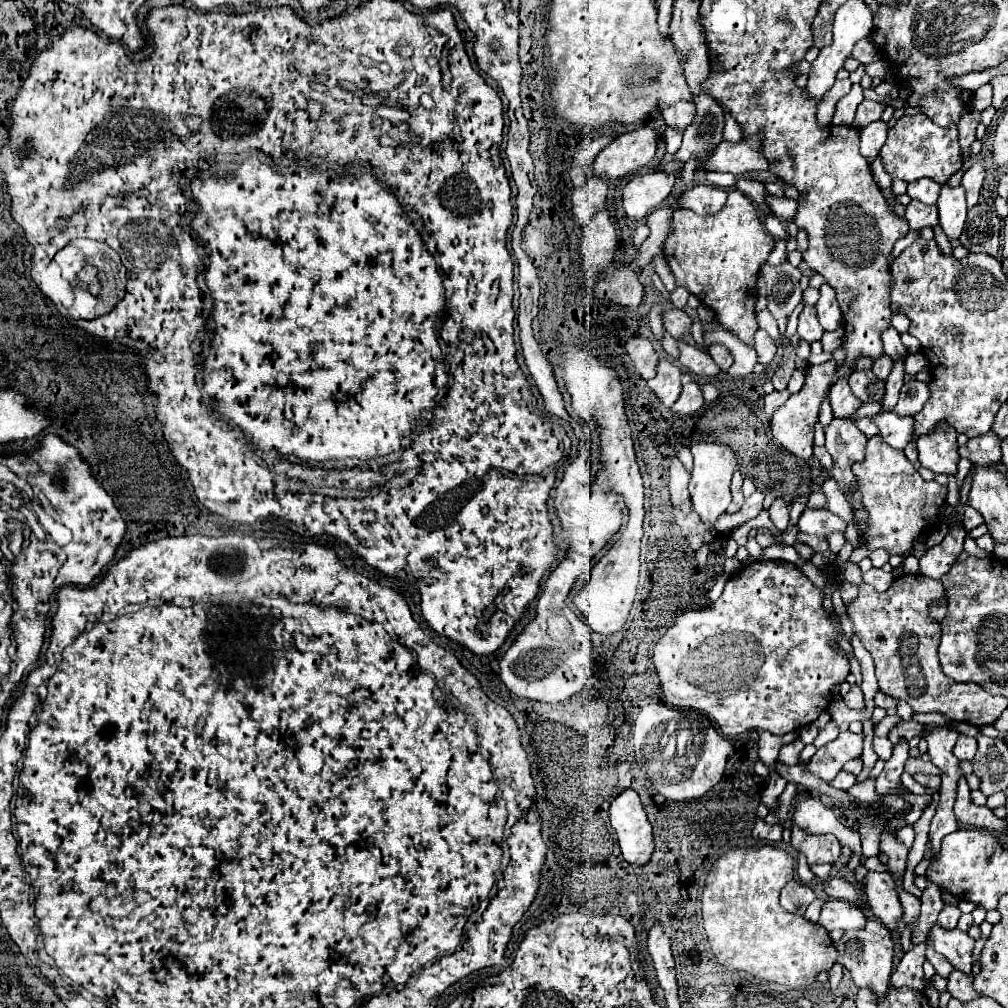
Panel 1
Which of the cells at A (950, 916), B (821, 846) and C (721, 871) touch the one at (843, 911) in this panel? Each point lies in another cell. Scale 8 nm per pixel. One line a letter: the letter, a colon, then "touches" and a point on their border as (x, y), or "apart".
A: apart
B: apart
C: touches (823, 926)

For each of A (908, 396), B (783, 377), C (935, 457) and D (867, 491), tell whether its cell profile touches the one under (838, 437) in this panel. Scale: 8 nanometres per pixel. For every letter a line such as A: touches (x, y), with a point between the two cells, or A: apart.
A: apart
B: apart
C: apart
D: touches (853, 465)

